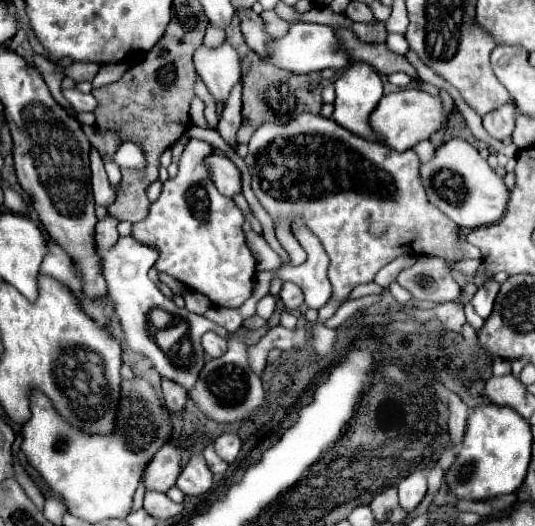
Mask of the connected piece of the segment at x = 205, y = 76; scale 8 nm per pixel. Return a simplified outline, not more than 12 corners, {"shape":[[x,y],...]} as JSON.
{"shape":[[228,41],[202,45],[194,67],[216,103],[240,81],[240,57]]}

